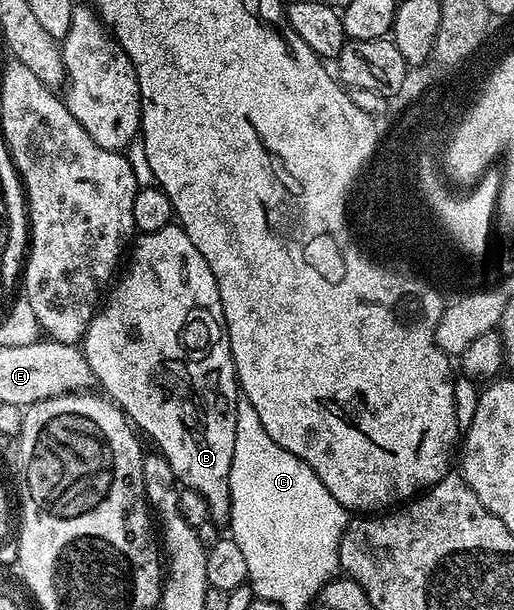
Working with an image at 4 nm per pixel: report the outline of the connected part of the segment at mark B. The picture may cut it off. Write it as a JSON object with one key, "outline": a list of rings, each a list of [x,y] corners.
{"outline":[[[178,223],[166,224],[164,228],[156,232],[144,232],[138,238],[140,239],[139,241],[137,241],[138,239],[134,241],[134,244],[136,243],[135,249],[133,249],[134,244],[130,249],[130,252],[132,251],[131,265],[128,266],[127,273],[123,277],[120,275],[114,281],[110,291],[106,293],[105,304],[107,300],[107,308],[100,307],[92,316],[87,327],[87,333],[82,338],[81,349],[85,359],[88,360],[89,369],[92,370],[94,383],[98,386],[100,384],[104,388],[102,391],[106,393],[111,403],[123,411],[128,421],[144,437],[147,435],[156,444],[154,447],[160,456],[168,460],[176,481],[183,488],[197,490],[197,494],[201,494],[201,498],[205,498],[212,521],[226,521],[231,514],[229,470],[233,466],[233,438],[237,434],[237,406],[241,399],[241,393],[239,382],[235,379],[235,363],[231,357],[231,343],[227,337],[227,329],[223,322],[219,287],[213,278],[213,270],[209,270],[209,262],[205,262],[205,258],[201,258],[200,252],[197,251],[197,246],[193,246],[193,242],[189,242],[189,234],[185,234],[185,230],[179,227]]]}

